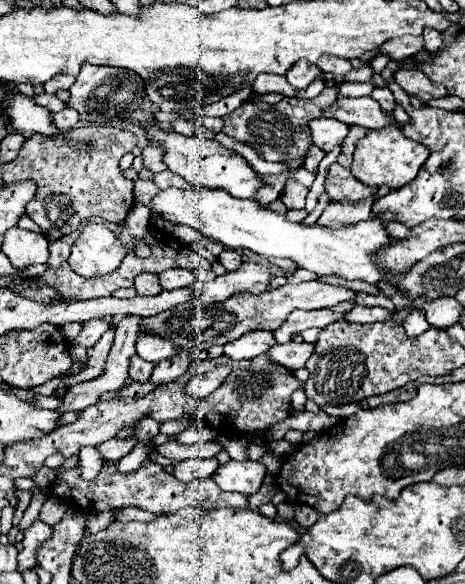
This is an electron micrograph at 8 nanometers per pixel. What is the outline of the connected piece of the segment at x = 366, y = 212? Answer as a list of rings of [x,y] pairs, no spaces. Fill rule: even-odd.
[[[366,198],[362,202],[332,202],[318,218],[318,224],[324,228],[334,228],[336,224],[338,228],[340,224],[354,226],[362,220],[368,220],[372,218],[372,200],[374,198]]]

